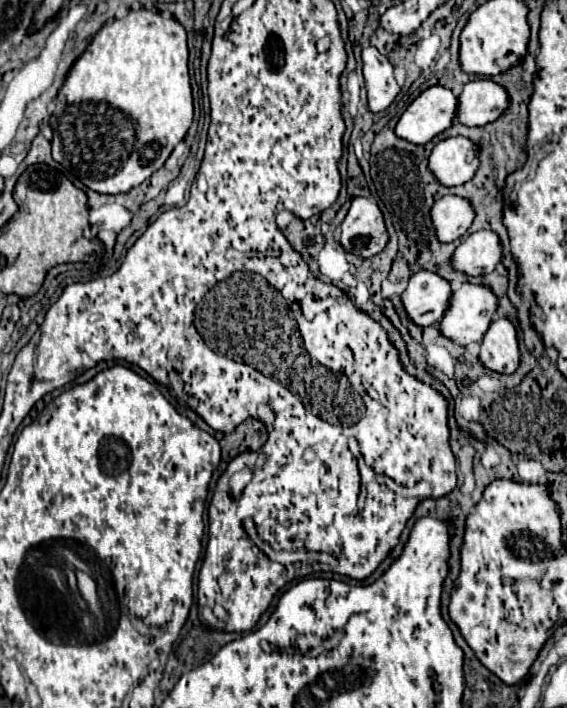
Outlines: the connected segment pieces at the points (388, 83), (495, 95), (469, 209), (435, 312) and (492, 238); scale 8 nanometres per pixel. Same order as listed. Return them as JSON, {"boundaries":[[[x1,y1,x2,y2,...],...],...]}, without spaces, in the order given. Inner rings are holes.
{"boundaries":[[[375,47,363,49,363,75,371,111,385,111,401,93,393,77,393,65]],[[477,79,463,87,459,95,459,117,463,125,487,125,497,121,511,105,509,91,491,81,491,79]],[[445,195,431,209,431,219,439,233,439,241,449,243,461,239,475,221,475,209,467,197]],[[419,271,409,279,409,287,401,293,401,299,417,325,435,325,449,309,451,283,433,271]],[[477,231,467,235,455,249,453,265,467,275,485,275,501,263,501,253,501,239,495,231]]]}

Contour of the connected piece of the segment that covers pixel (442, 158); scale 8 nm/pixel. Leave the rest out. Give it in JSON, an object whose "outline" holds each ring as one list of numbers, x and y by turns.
{"outline":[[449,137,435,145,429,157,431,171,443,185,463,185,479,169,479,147,469,137]]}

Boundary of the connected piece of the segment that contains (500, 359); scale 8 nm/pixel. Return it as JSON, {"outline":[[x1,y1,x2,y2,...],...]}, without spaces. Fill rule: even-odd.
{"outline":[[507,317,491,323,491,329,483,337,479,359,491,371,515,373,519,367,519,341,517,329]]}

